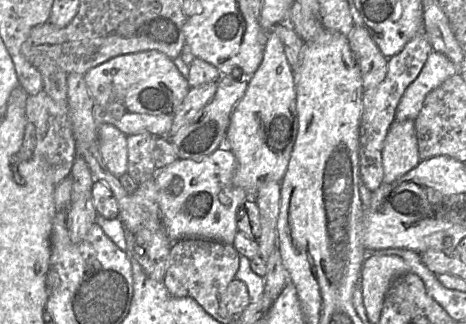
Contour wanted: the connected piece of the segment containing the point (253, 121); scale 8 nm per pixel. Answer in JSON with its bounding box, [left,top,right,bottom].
[226,32,298,196]

